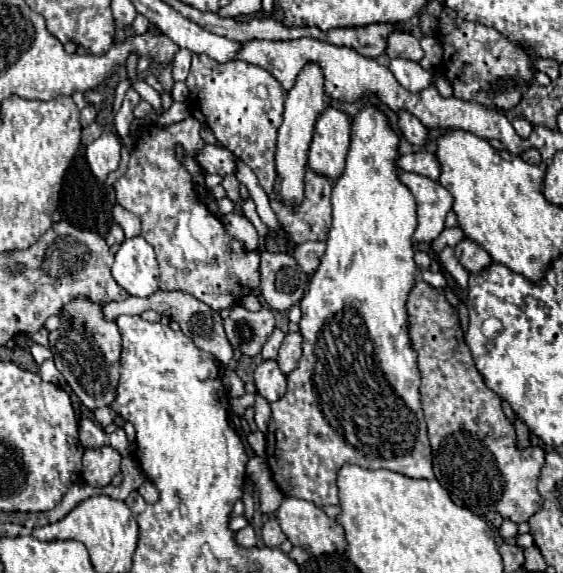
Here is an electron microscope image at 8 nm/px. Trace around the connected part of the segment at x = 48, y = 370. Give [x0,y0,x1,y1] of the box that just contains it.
[39,360,65,384]

